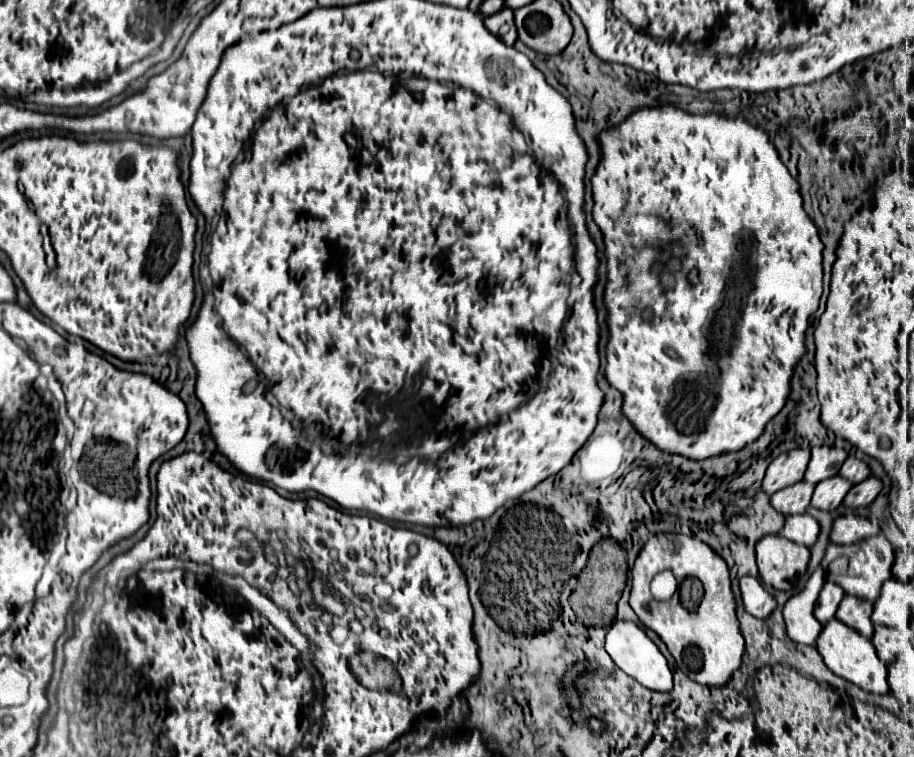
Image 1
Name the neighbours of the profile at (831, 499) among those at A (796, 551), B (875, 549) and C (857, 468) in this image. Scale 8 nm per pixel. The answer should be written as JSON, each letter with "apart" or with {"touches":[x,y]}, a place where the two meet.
{"A":"apart","B":"apart","C":{"touches":[846,478]}}

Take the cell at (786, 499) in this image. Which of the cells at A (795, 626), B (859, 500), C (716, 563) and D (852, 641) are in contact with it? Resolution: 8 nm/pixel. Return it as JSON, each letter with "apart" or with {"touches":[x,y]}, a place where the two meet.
{"A":"apart","B":"apart","C":"apart","D":"apart"}

